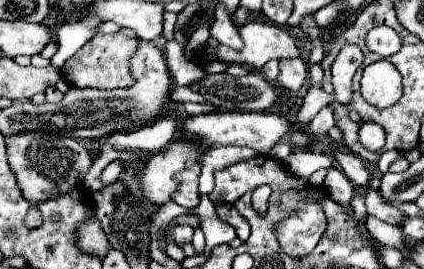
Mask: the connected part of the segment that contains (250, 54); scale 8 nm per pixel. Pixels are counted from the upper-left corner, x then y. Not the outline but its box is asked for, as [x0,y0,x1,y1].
[217,22,301,70]

